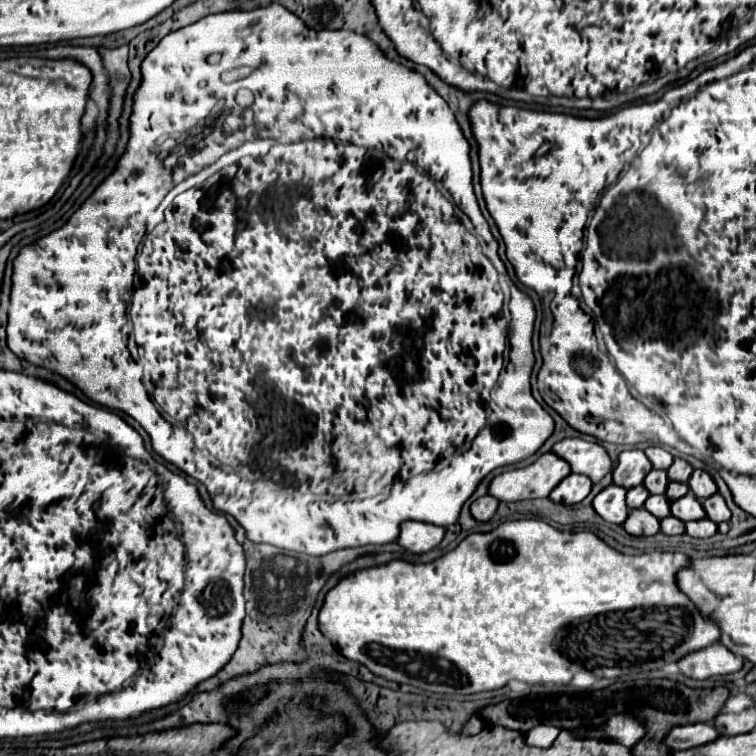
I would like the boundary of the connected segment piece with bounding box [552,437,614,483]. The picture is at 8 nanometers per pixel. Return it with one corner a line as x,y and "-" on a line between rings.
574,437
564,439
552,447
552,453
566,459
572,467
572,473
582,473
592,479
592,483
600,483
604,475
612,471
612,459
606,449
598,443

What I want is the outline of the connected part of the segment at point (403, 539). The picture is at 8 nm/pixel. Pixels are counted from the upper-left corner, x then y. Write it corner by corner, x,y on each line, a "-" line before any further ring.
408,521
404,523
404,527
400,527
398,543
410,549
412,553
426,553
444,539
444,533
446,533
444,527
432,527
428,523

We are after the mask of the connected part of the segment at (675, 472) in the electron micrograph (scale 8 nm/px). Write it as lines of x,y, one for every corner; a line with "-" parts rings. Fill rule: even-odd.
674,459
672,467
668,469
668,479
670,481
678,481
678,483
688,483
690,475
692,475
692,465
684,459

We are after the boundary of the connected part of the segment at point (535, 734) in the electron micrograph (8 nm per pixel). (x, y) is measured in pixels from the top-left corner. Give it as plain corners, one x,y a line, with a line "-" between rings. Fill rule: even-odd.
538,725
532,731
526,733
526,743
530,747
550,747
554,743
554,739
558,737
560,729
558,727
548,727
548,725

